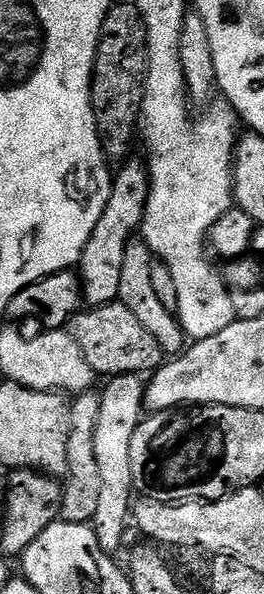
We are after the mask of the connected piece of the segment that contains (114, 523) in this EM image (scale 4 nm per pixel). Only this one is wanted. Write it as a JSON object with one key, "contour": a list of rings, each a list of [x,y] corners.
{"contour":[[[117,375],[109,378],[107,380],[108,385],[105,389],[101,390],[100,397],[100,412],[99,412],[99,420],[96,423],[96,434],[95,434],[95,454],[96,454],[96,462],[99,463],[99,474],[100,474],[100,494],[99,494],[99,507],[96,508],[96,517],[93,519],[91,526],[96,533],[97,541],[100,542],[100,547],[104,549],[105,552],[110,554],[117,554],[118,549],[122,545],[122,539],[124,537],[124,531],[126,529],[126,523],[128,527],[128,522],[130,519],[130,514],[132,511],[132,502],[134,499],[134,474],[132,473],[131,467],[131,441],[132,436],[135,433],[136,429],[138,428],[139,424],[142,422],[142,418],[144,415],[144,404],[145,404],[145,382],[137,375]]]}

